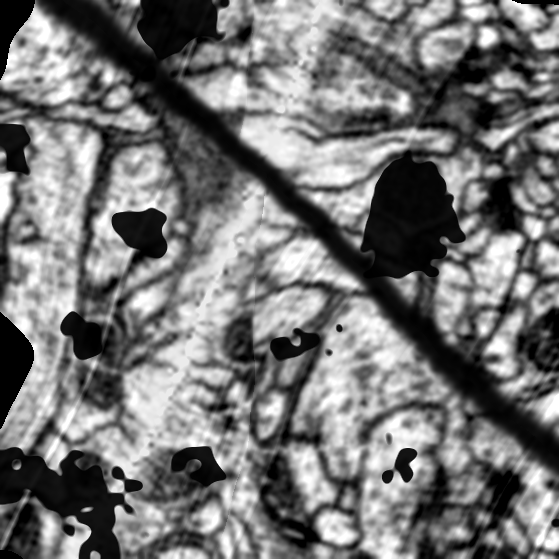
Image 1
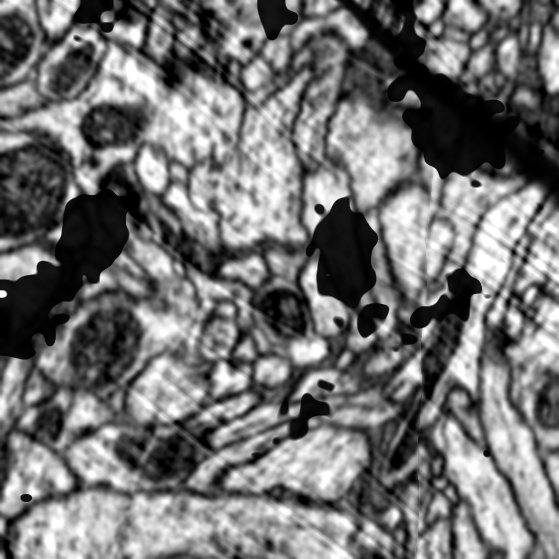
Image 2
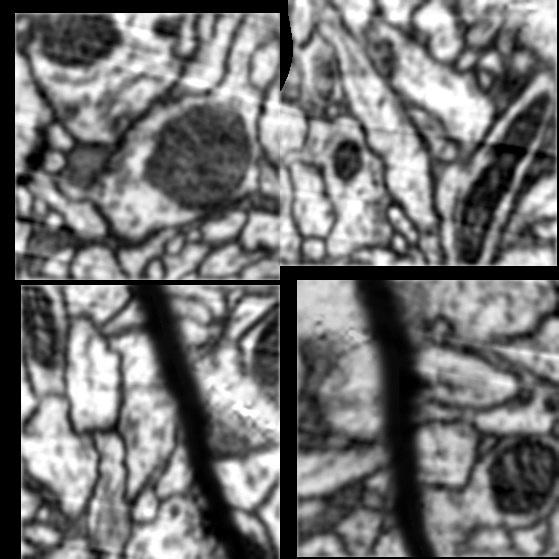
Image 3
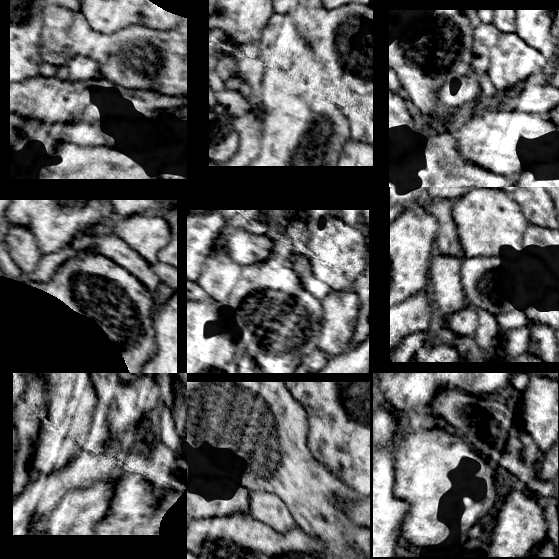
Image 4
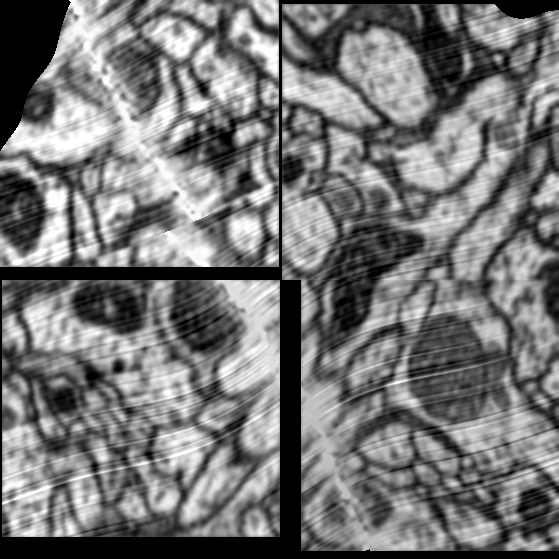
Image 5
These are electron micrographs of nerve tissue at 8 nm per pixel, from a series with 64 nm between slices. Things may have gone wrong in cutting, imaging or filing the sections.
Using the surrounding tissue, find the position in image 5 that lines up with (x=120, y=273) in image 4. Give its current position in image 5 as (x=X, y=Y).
(x=59, y=208)

